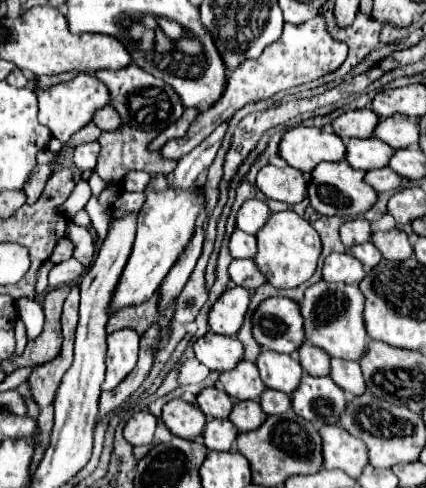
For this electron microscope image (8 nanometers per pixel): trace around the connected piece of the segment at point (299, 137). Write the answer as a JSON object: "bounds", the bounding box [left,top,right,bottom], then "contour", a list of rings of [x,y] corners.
{"bounds":[280,127,346,173],"contour":[[[294,127],[286,131],[280,143],[280,157],[302,173],[312,173],[322,161],[342,161],[346,157],[344,141],[324,127]]]}

